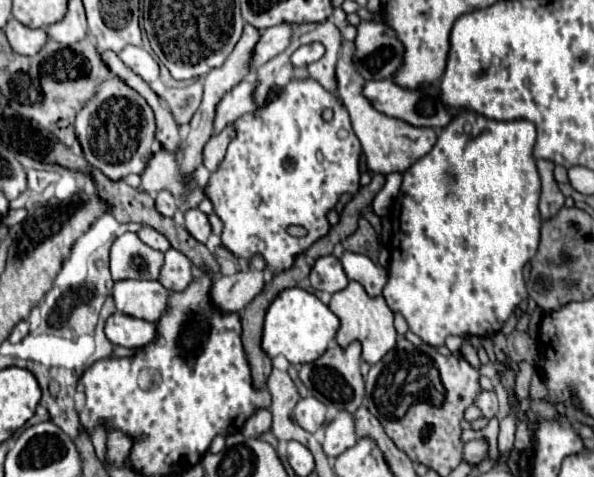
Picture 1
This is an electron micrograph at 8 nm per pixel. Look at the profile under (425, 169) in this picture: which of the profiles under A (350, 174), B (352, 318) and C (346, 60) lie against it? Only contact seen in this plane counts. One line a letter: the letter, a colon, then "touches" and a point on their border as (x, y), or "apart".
A: apart
B: touches (387, 304)
C: touches (425, 154)

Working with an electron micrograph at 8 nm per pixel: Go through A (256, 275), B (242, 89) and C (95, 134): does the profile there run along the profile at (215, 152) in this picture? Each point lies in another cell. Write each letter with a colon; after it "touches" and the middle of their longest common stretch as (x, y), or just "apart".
A: apart
B: touches (222, 129)
C: apart

